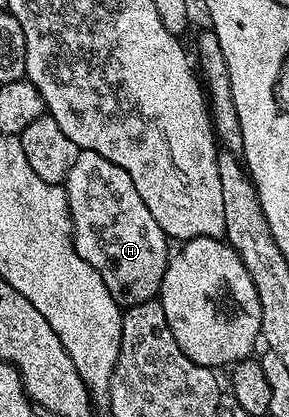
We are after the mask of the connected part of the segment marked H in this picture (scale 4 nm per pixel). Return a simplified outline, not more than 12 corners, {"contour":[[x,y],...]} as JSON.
{"contour":[[79,150],[76,252],[123,307],[155,301],[168,239],[132,176]]}

